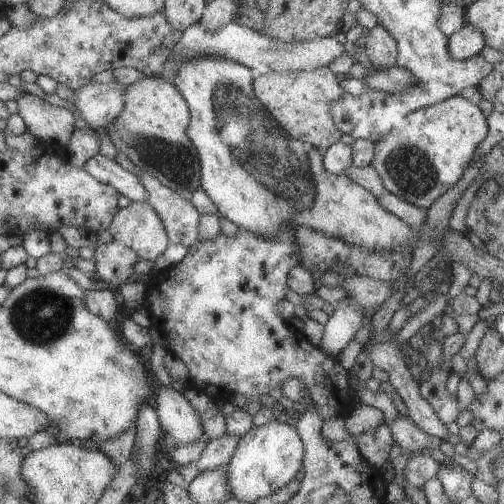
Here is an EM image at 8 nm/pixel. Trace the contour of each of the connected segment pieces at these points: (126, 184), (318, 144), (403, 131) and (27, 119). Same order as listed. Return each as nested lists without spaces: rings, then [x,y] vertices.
[[[97,153],[93,158],[87,160],[83,169],[100,183],[108,184],[131,201],[147,201],[147,195],[140,178],[132,172],[124,170],[112,158]]]
[[[329,67],[312,71],[273,71],[256,74],[253,88],[262,105],[276,118],[276,121],[292,136],[308,147],[326,150],[340,141],[342,133],[332,119],[333,103],[344,94],[338,76]]]
[[[460,94],[437,104],[417,109],[396,122],[396,125],[377,144],[377,153],[373,159],[373,168],[382,178],[387,192],[416,207],[429,209],[441,195],[454,187],[473,160],[476,148],[488,137],[487,117],[476,104],[466,100]]]
[[[23,93],[16,98],[18,114],[24,120],[27,132],[38,139],[66,146],[73,132],[74,116],[70,110],[48,104],[42,98]]]

